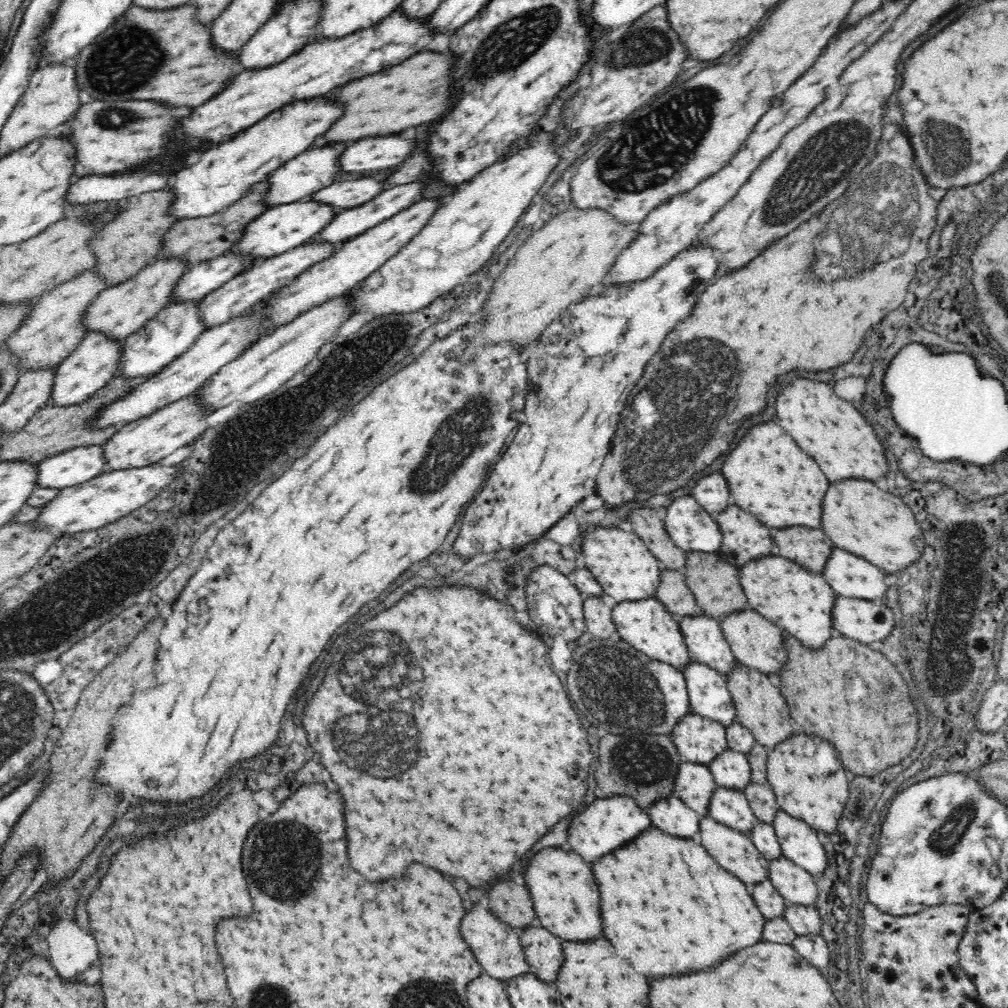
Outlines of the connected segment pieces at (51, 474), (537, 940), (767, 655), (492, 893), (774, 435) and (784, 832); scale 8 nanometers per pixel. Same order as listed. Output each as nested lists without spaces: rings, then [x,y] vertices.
[[[101,445],[71,448],[36,465],[37,486],[60,492],[100,476],[106,471],[104,466]]]
[[[524,928],[524,930],[516,930],[520,934],[520,945],[528,963],[529,972],[535,974],[544,982],[554,982],[558,968],[562,965],[562,940],[550,934],[545,928]]]
[[[738,610],[719,618],[718,623],[738,664],[765,674],[778,674],[782,670],[786,662],[786,650],[782,640],[782,634],[785,633],[766,618],[762,618],[761,614],[754,610]]]
[[[500,882],[488,890],[490,910],[510,926],[528,926],[536,918],[530,894],[514,882]]]
[[[762,422],[752,426],[738,446],[726,456],[722,474],[730,484],[728,488],[734,504],[752,512],[762,524],[776,528],[792,524],[820,528],[820,506],[830,482],[818,464],[802,452],[778,424]]]
[[[784,810],[776,812],[770,825],[776,831],[782,856],[811,875],[820,876],[826,866],[826,855],[816,837],[816,830],[802,819],[788,815]]]

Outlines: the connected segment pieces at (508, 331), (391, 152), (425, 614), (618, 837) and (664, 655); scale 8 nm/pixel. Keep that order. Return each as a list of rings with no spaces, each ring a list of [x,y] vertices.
[[[570,208],[566,212],[561,211],[550,216],[540,229],[526,236],[514,257],[495,278],[484,304],[488,308],[488,314],[483,317],[483,320],[488,322],[484,332],[486,340],[499,346],[506,343],[513,344],[523,350],[524,346],[530,344],[532,338],[542,336],[542,330],[552,320],[558,320],[568,306],[580,302],[588,294],[586,290],[602,284],[604,278],[608,276],[608,270],[616,262],[618,252],[632,244],[638,235],[639,229],[636,225],[622,226],[616,220],[602,218],[602,214],[596,218],[588,218],[588,212],[584,212],[584,208]]]
[[[398,136],[364,138],[348,146],[338,158],[339,178],[348,174],[360,177],[386,174],[404,162],[416,148],[414,140],[402,140]]]
[[[422,586],[412,590],[392,608],[380,612],[362,626],[350,624],[348,628],[340,628],[340,636],[332,640],[332,648],[336,648],[331,659],[334,662],[330,662],[328,670],[324,672],[318,692],[308,700],[306,708],[302,710],[300,722],[306,731],[310,747],[320,754],[320,764],[326,779],[334,780],[340,786],[340,794],[344,798],[344,816],[346,816],[348,860],[352,868],[356,868],[368,880],[396,878],[406,872],[408,864],[422,862],[436,870],[448,870],[454,876],[466,878],[466,882],[472,886],[480,886],[492,878],[498,878],[500,874],[506,874],[556,822],[560,822],[580,806],[588,788],[586,778],[592,764],[592,752],[586,742],[586,730],[578,722],[578,716],[572,710],[568,694],[564,692],[560,680],[548,668],[548,658],[546,658],[548,648],[544,646],[542,640],[532,636],[526,628],[522,628],[514,620],[514,608],[508,600],[488,598],[486,594],[480,594],[476,588],[470,586],[438,586],[438,588]]]
[[[612,796],[604,800],[594,800],[588,808],[584,808],[580,814],[572,818],[572,824],[568,828],[568,844],[576,854],[580,854],[586,862],[592,862],[612,850],[616,850],[634,840],[642,830],[650,828],[650,816],[646,810],[636,805],[633,796]]]
[[[648,597],[642,600],[612,603],[611,616],[618,637],[648,658],[671,664],[673,667],[684,667],[691,661],[678,621],[672,620],[670,613],[658,599]]]

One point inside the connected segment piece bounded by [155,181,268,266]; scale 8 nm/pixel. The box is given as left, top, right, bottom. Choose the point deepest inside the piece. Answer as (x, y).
(192, 241)

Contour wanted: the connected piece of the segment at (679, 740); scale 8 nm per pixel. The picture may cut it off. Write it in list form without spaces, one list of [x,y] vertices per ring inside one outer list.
[[[694,712],[682,716],[669,734],[680,758],[691,763],[706,765],[729,749],[725,726]]]

